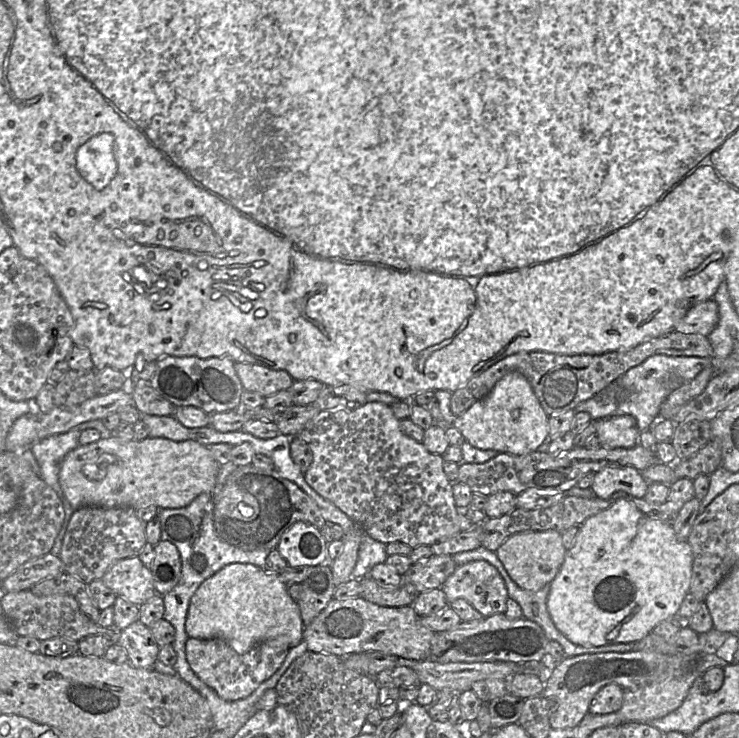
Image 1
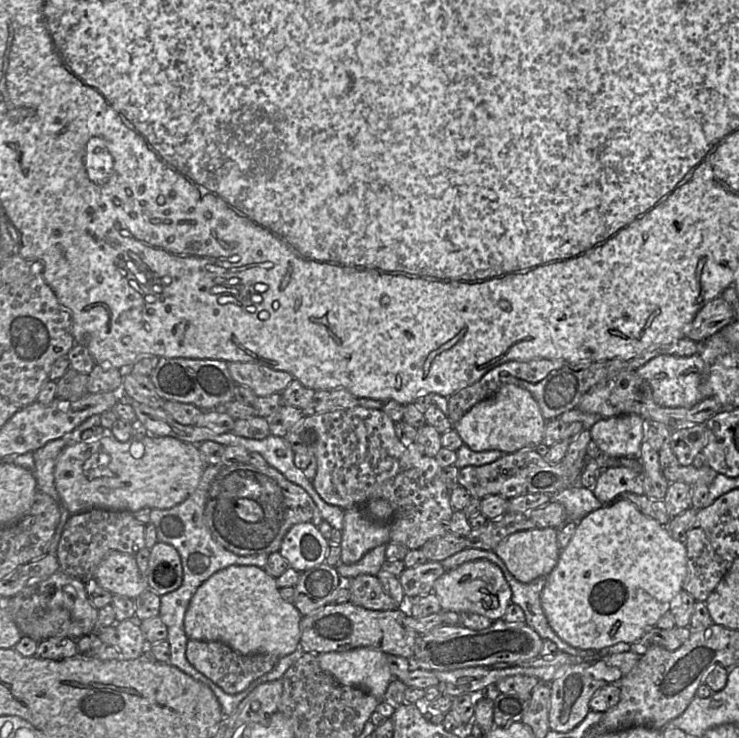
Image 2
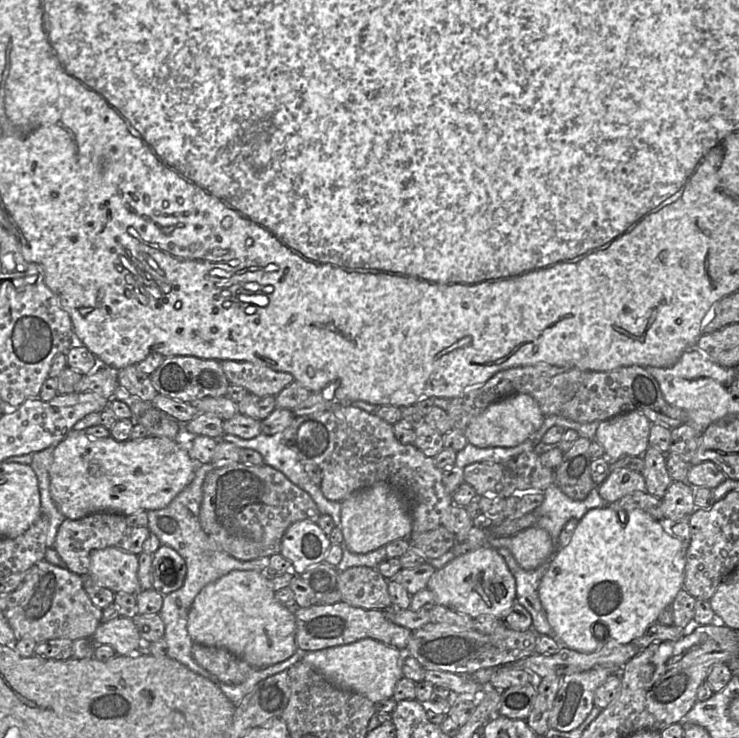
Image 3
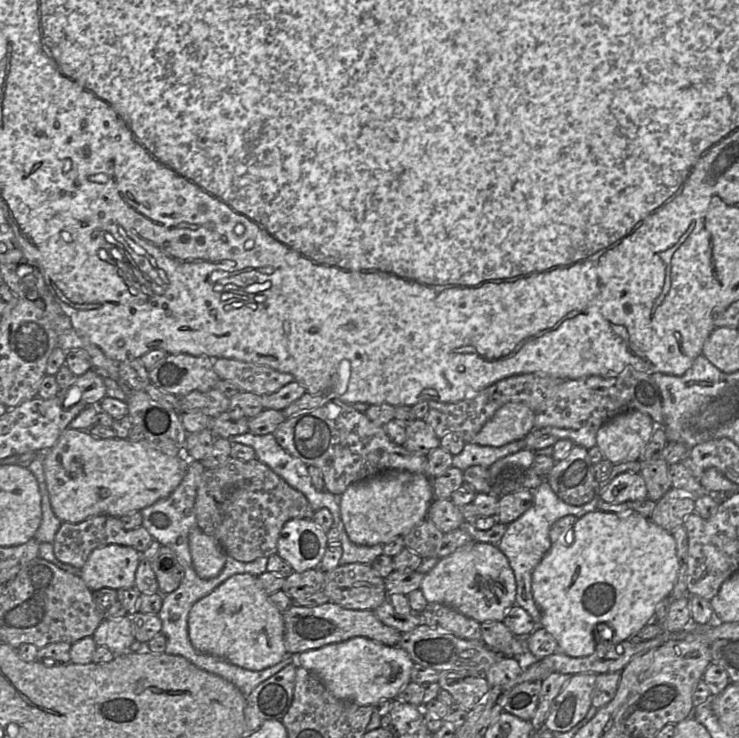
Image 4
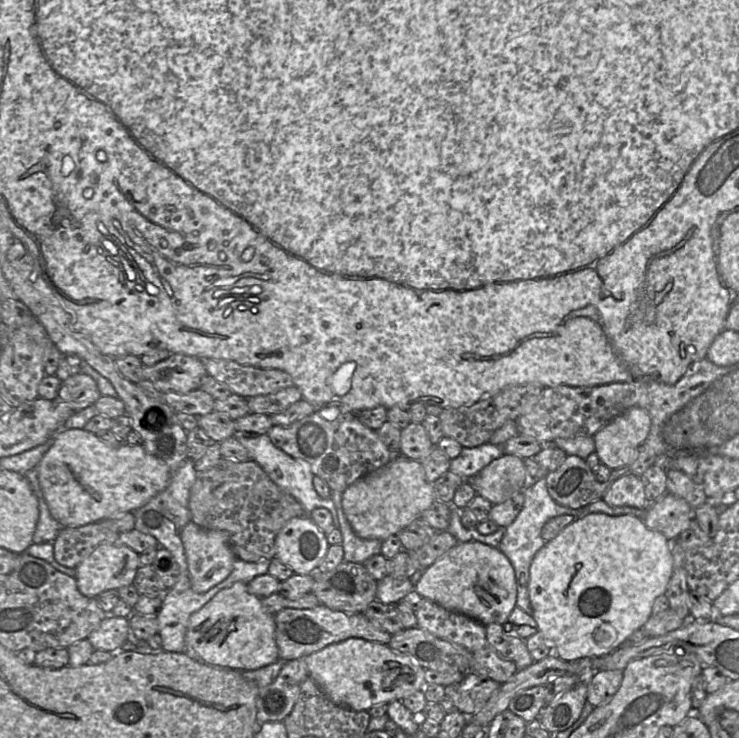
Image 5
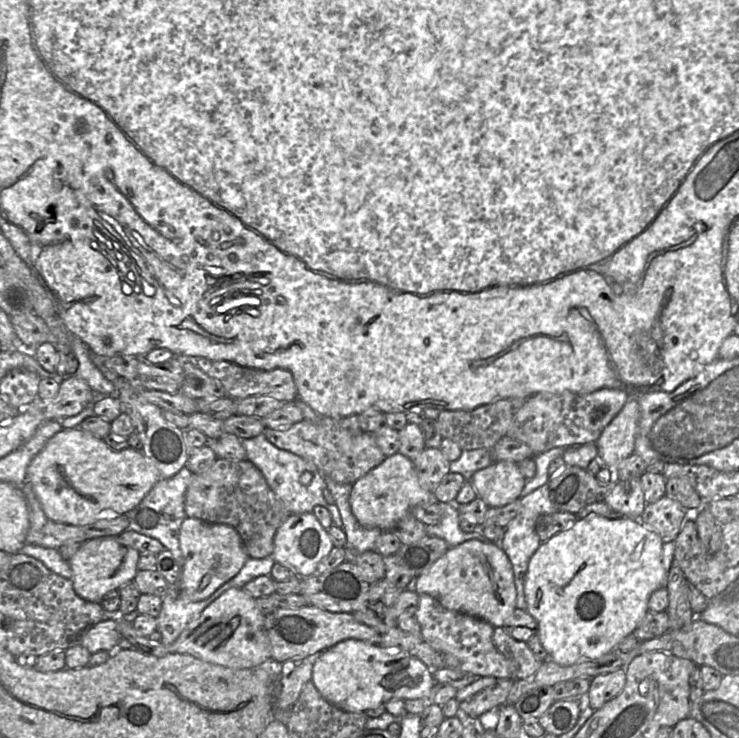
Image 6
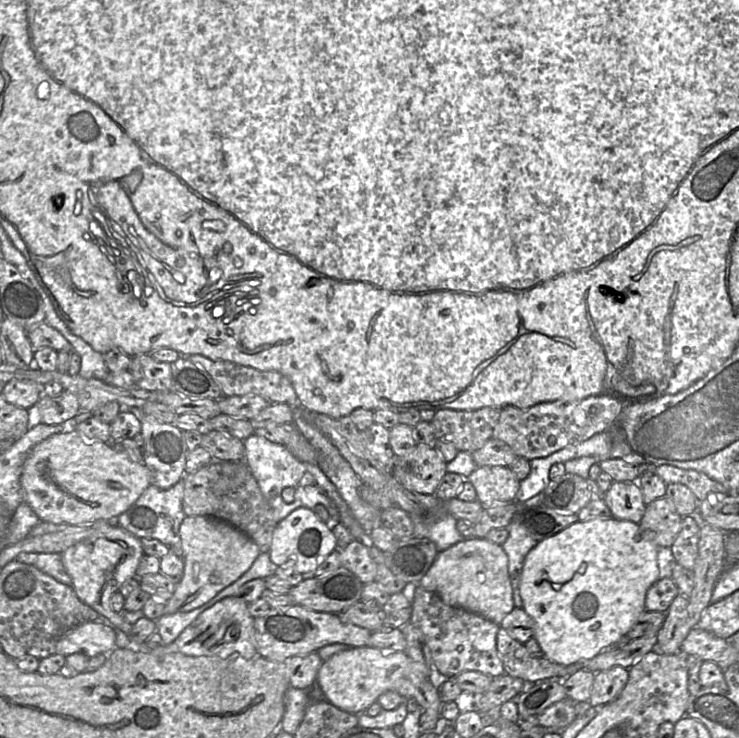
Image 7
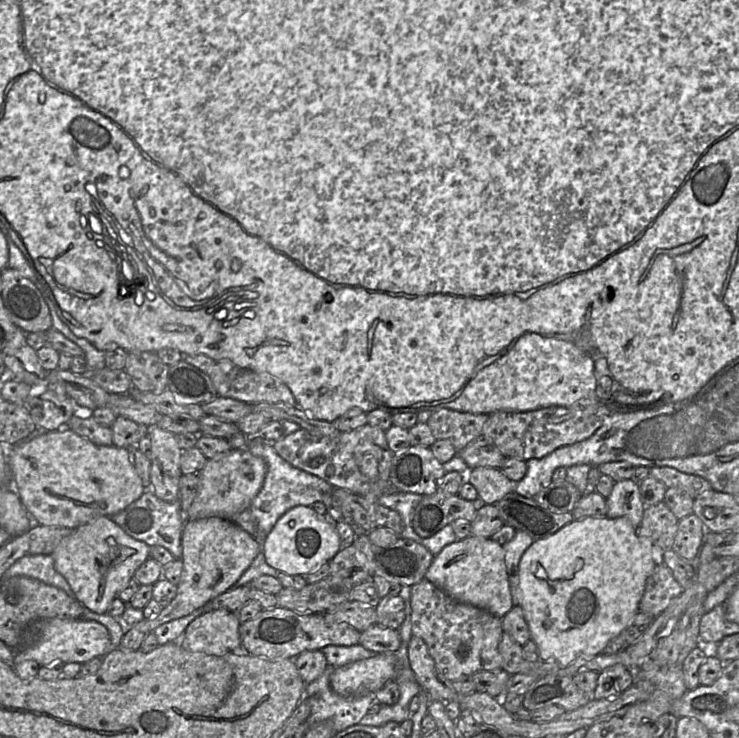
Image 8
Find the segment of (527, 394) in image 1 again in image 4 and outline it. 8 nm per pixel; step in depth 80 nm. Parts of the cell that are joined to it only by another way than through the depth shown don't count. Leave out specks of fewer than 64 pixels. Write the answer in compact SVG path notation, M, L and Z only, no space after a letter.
M509 402L499 408L469 443L500 447L521 440L534 429L533 412L520 402Z

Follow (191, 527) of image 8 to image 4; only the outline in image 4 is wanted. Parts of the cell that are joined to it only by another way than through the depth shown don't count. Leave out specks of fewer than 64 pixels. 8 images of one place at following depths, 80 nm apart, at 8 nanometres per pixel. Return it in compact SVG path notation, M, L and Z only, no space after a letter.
M198 526L190 530L188 540L196 574L202 579L218 576L224 568L227 557L219 543Z

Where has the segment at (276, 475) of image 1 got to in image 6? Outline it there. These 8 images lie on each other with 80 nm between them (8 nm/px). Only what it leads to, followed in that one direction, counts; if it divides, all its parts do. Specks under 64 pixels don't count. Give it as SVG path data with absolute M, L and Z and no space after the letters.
M217 458L204 472L192 474L185 494L184 511L186 517L235 528L249 558L254 559L272 554L276 530L290 516L269 488L261 471L247 459Z

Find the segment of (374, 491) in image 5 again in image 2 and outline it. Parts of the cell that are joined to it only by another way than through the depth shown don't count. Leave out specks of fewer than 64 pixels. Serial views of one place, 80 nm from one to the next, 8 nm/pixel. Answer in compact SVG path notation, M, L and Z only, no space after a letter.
M363 507L344 511L344 525L340 543L343 564L358 562L368 551L390 542L390 528L387 523L375 522Z

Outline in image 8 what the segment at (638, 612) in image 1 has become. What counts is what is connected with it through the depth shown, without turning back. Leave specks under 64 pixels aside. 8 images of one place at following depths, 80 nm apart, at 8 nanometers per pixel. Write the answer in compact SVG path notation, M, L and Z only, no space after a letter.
M605 516L574 519L549 537L534 541L532 545L526 549L520 559L518 568L519 590L521 593L520 607L524 612L531 639L538 648L539 658L541 660L556 662L560 667L567 667L577 659L588 659L602 654L607 644L613 638L620 635L639 611L639 603L644 594L646 581L656 567L656 563L652 556L653 545L654 544L648 537L638 533L638 527L633 526L627 518L608 518Z

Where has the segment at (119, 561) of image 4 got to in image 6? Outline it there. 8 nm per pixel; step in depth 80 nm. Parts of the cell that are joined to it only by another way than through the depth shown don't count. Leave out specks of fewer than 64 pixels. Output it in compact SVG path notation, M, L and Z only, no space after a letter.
M101 536L84 541L69 559L72 584L75 593L90 602L101 603L103 597L112 590L119 590L127 582L133 581L140 553L125 544L118 536Z

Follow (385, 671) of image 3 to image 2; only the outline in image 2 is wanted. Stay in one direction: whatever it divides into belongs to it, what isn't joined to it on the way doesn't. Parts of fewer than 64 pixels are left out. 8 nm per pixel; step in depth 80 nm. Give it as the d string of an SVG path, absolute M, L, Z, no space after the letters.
M359 647L344 652L317 654L321 669L340 684L367 691L379 701L394 679L388 665L388 654L370 647Z

